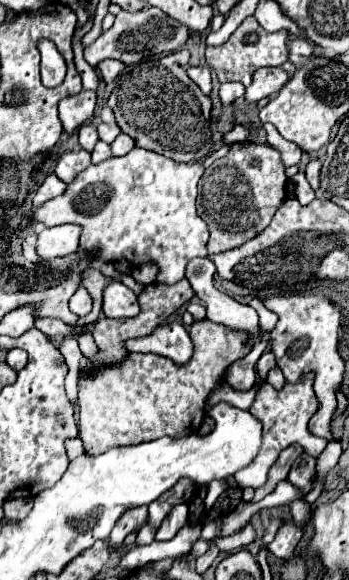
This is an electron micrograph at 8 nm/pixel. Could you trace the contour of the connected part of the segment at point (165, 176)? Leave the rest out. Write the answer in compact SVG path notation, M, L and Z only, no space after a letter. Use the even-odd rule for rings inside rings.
M133 148L121 158L107 158L91 164L67 190L33 208L31 216L23 216L21 228L29 224L79 224L83 250L101 248L99 262L115 262L125 258L133 266L155 262L159 266L157 282L175 284L185 278L185 266L191 258L207 256L207 224L197 216L198 182L203 174L199 162L179 164L155 152Z

